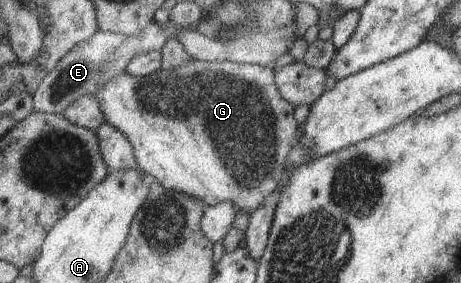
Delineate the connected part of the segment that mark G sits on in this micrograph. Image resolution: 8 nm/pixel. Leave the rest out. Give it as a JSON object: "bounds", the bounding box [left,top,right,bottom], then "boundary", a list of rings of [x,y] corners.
{"bounds":[96,59,298,216],"boundary":[[[191,59],[189,63],[172,70],[159,69],[152,78],[135,77],[126,72],[120,73],[110,79],[96,96],[99,98],[99,105],[107,123],[124,133],[131,142],[138,165],[137,168],[144,174],[155,177],[155,181],[161,184],[161,187],[164,187],[165,190],[181,192],[200,200],[207,206],[216,206],[221,202],[229,202],[236,209],[236,213],[245,213],[245,215],[251,216],[266,201],[270,193],[279,189],[280,182],[287,173],[288,155],[295,146],[298,121],[294,118],[295,106],[281,97],[275,85],[274,69],[272,67],[240,64],[229,60],[206,62],[205,60]]]}

